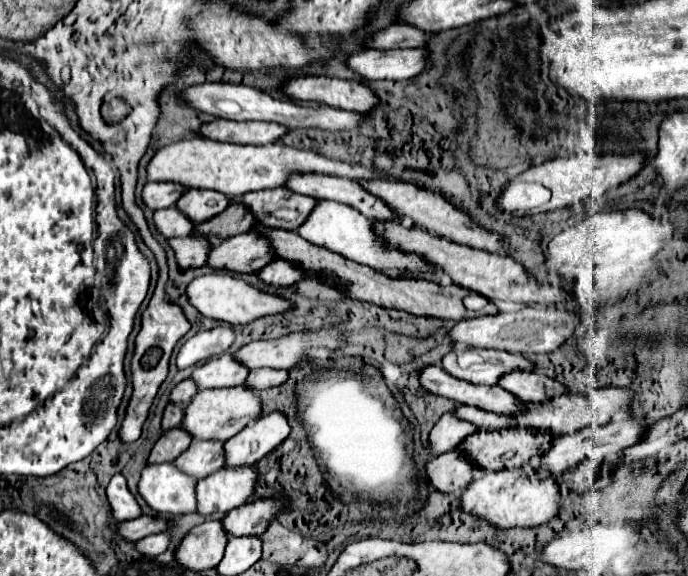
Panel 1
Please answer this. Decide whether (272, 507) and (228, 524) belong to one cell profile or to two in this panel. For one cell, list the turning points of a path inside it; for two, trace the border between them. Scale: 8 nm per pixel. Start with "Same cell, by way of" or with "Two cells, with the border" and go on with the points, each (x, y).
Same cell, by way of (251, 519)

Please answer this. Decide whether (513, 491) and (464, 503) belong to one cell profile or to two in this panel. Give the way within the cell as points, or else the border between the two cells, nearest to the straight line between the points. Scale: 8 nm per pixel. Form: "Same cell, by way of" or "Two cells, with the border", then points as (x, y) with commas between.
Same cell, by way of (490, 499)

